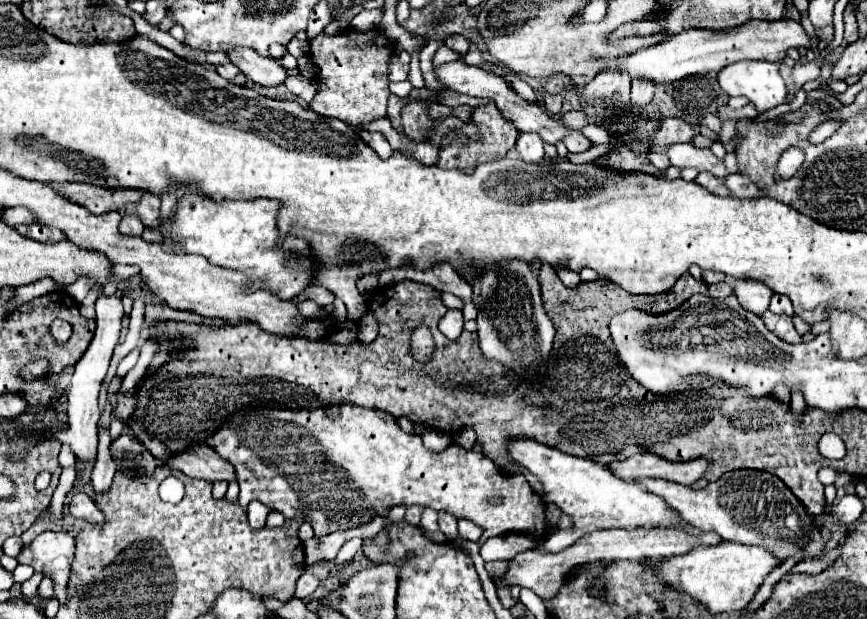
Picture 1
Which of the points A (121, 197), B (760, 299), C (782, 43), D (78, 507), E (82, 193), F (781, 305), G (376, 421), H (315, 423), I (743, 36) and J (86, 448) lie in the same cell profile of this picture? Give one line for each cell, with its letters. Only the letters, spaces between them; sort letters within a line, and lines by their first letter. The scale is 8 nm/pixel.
A E
B
C I
D
F
G H
J

